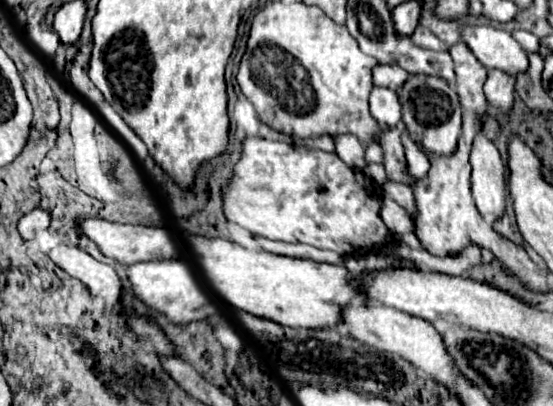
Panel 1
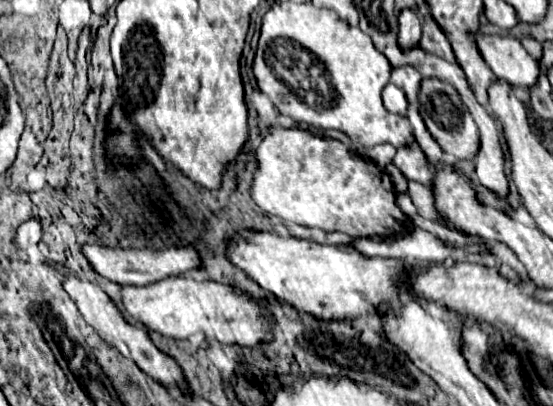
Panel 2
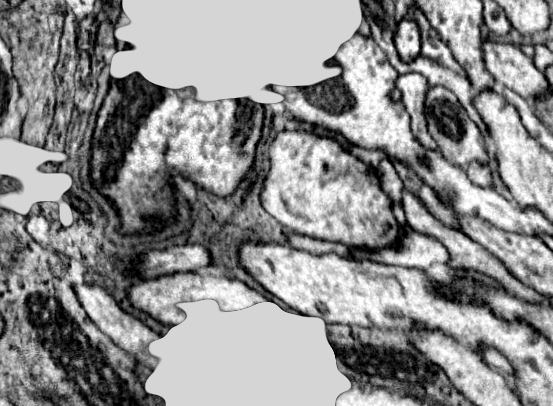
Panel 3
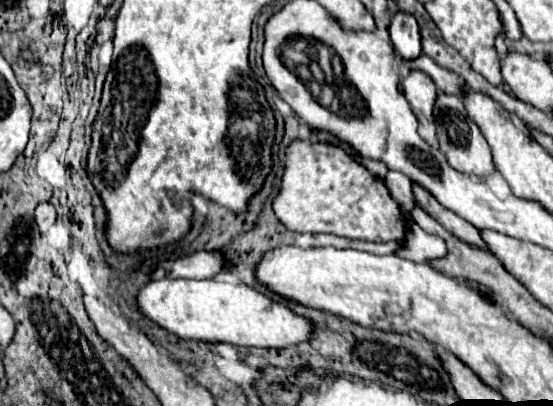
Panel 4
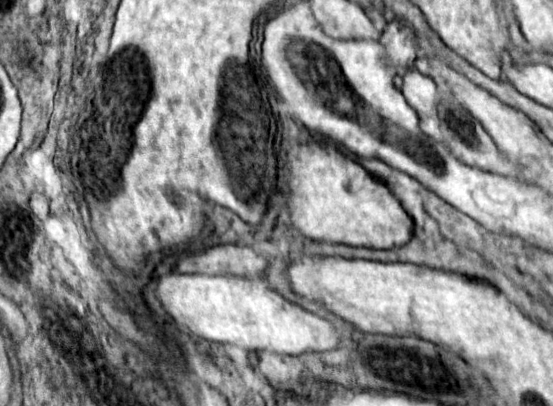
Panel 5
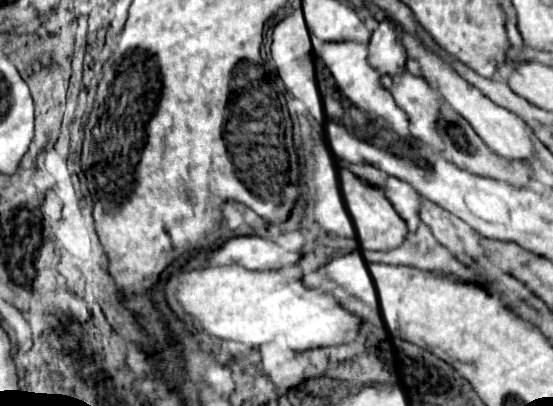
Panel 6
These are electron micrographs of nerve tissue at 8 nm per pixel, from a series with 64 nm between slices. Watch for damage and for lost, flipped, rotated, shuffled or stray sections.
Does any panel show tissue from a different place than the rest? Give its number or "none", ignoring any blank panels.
none

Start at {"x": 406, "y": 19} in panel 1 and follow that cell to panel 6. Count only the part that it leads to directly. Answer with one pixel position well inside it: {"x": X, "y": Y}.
{"x": 386, "y": 55}

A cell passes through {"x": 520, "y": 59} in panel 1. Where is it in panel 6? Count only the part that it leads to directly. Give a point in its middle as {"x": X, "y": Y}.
{"x": 543, "y": 85}

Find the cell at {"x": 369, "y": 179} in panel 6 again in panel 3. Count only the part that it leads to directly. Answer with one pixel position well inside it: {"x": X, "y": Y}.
{"x": 372, "y": 157}

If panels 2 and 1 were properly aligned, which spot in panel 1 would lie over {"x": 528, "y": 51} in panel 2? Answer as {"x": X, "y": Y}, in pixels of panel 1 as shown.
{"x": 525, "y": 48}

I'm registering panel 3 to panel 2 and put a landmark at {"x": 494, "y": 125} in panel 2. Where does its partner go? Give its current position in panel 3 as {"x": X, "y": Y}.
{"x": 490, "y": 126}

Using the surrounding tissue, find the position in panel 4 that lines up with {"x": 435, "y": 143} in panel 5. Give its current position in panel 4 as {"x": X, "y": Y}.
{"x": 434, "y": 150}

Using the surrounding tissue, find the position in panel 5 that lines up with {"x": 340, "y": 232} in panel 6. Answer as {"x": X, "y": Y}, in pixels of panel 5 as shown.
{"x": 326, "y": 240}

